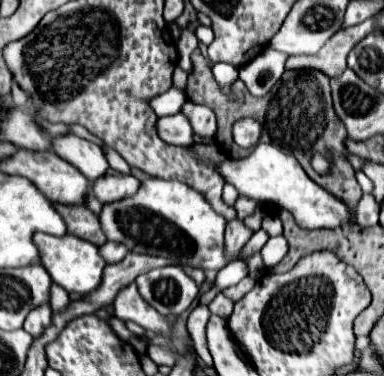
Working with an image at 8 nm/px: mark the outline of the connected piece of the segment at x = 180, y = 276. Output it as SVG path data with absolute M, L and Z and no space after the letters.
M154 268L136 278L142 298L160 314L182 314L198 296L198 284L180 268Z

